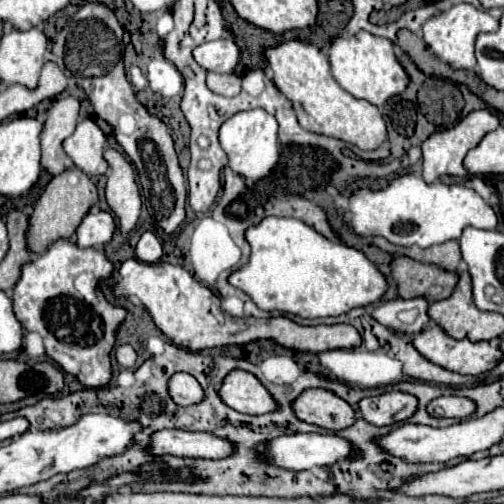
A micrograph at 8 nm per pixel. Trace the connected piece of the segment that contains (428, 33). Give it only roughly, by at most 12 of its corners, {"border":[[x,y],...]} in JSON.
{"border":[[461,3],[423,25],[429,49],[455,69],[475,67],[475,39],[499,21]]}

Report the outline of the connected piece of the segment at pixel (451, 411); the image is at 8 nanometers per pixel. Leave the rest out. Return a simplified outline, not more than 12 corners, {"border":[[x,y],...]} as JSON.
{"border":[[437,397],[427,405],[435,417],[467,419],[477,411],[469,397]]}

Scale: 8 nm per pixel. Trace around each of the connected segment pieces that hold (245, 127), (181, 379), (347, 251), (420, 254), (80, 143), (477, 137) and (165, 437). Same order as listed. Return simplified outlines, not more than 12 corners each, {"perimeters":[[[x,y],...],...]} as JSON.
{"perimeters":[[[229,117],[219,141],[235,175],[259,181],[279,161],[277,121]],[[189,373],[169,381],[173,401],[197,405],[205,399],[199,381]],[[301,219],[247,229],[229,277],[259,309],[335,317],[391,285]],[[383,237],[371,243],[393,255],[433,263],[457,271],[459,241],[421,247],[397,247]],[[83,119],[63,141],[65,153],[87,175],[103,175],[105,133]],[[489,109],[421,145],[423,179],[467,177],[463,159],[493,129]],[[161,429],[151,435],[151,457],[221,459],[229,445],[211,433]]]}

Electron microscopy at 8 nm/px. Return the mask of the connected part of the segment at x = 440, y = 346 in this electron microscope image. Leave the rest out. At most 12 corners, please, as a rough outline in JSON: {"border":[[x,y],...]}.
{"border":[[437,323],[413,337],[429,361],[481,375],[503,357],[489,341],[449,337]]}

